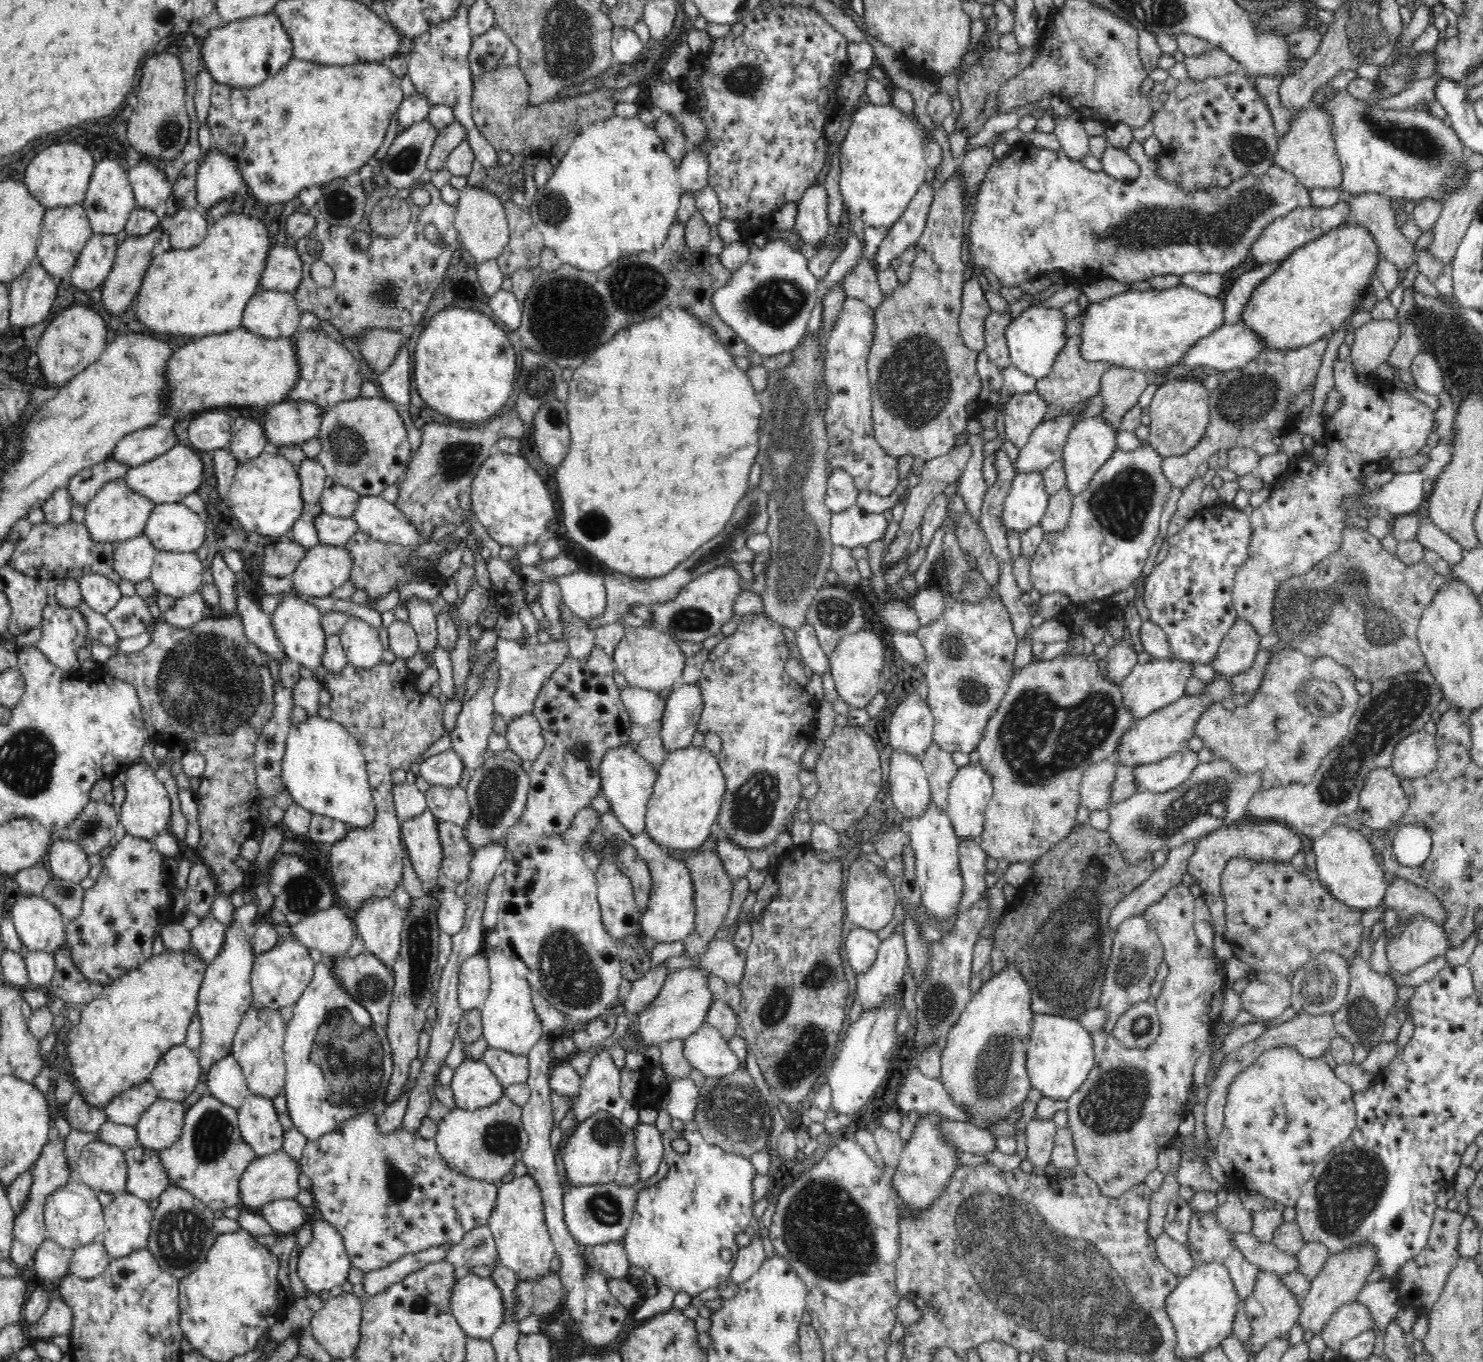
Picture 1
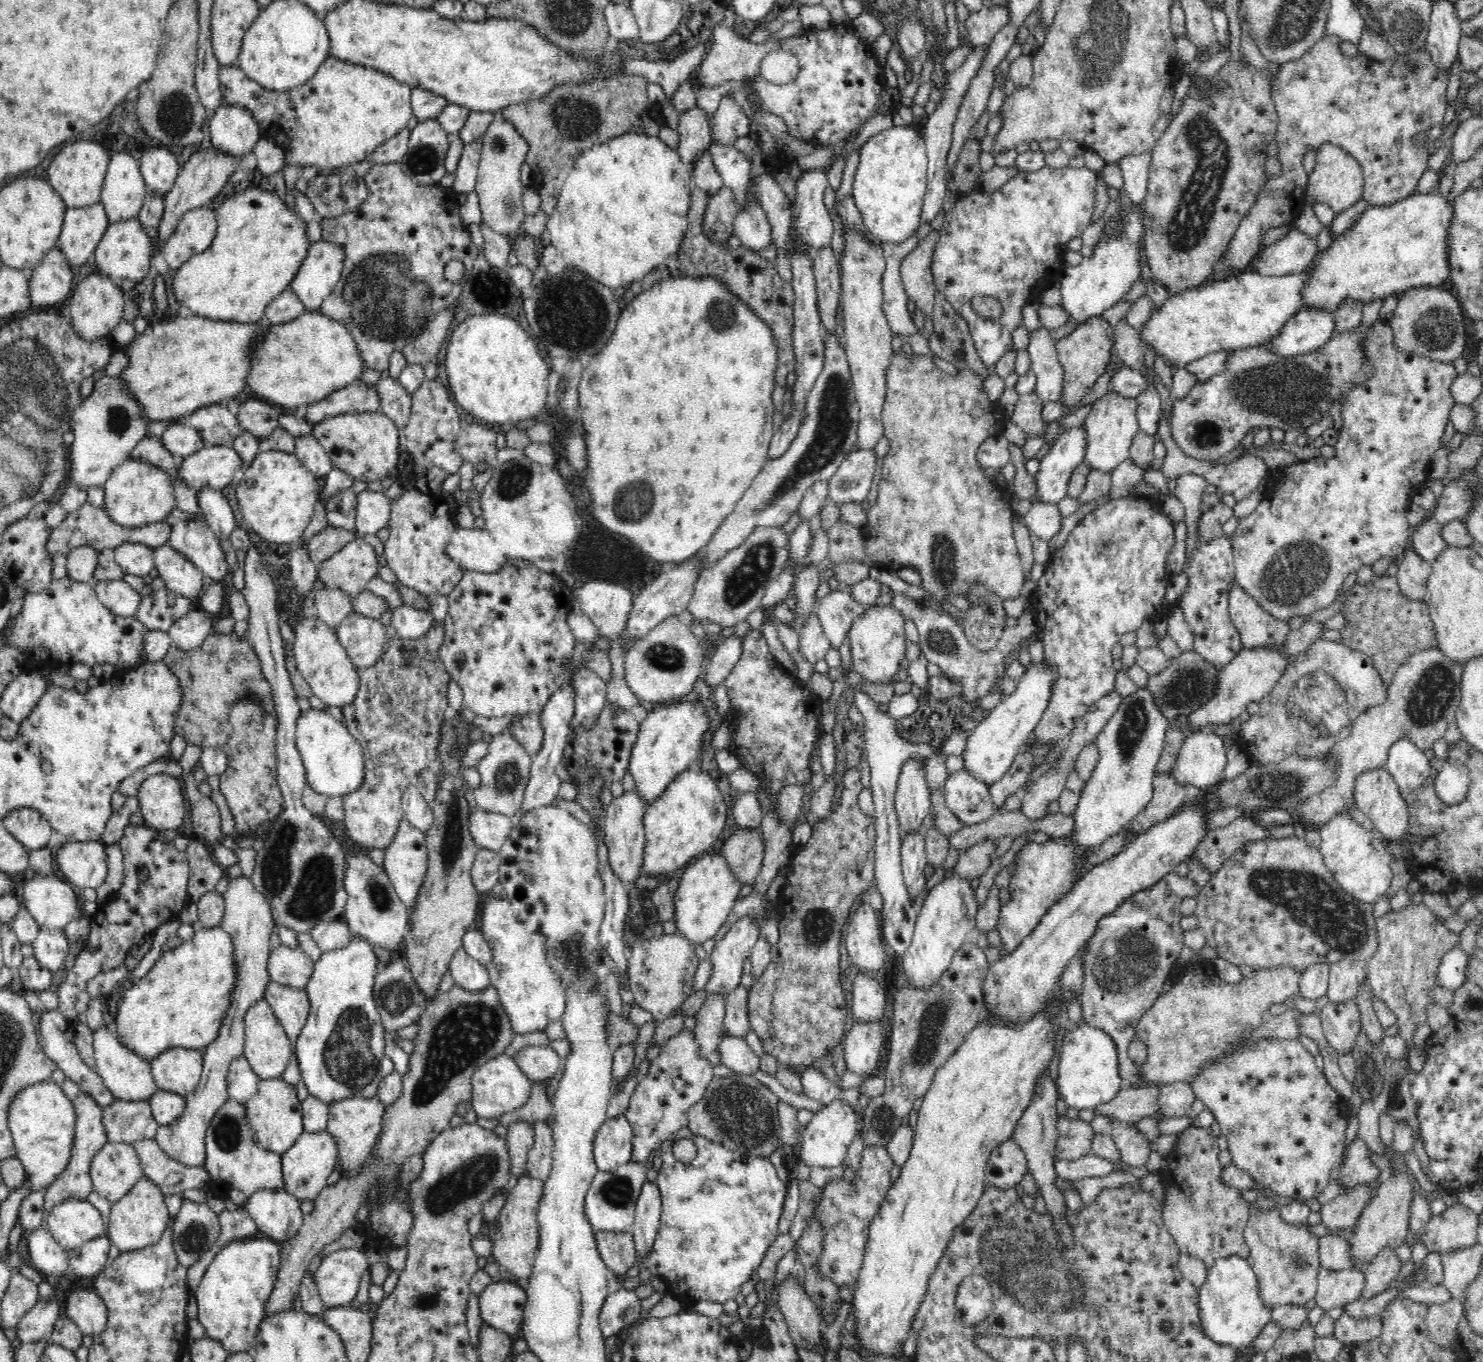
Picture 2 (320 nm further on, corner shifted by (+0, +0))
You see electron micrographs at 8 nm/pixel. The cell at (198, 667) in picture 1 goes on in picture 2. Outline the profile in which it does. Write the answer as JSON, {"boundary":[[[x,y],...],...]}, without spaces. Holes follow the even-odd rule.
{"boundary":[[[212,632],[200,647],[190,650],[180,650],[172,646],[162,662],[164,665],[168,666],[171,673],[179,679],[178,685],[183,689],[181,708],[178,710],[178,713],[174,715],[174,734],[183,736],[186,740],[186,745],[195,744],[202,749],[220,749],[226,754],[226,758],[229,759],[227,770],[220,776],[218,786],[220,786],[220,792],[222,792],[222,796],[224,796],[226,802],[228,802],[228,806],[230,806],[230,810],[232,810],[232,814],[234,814],[233,819],[236,820],[236,830],[238,830],[240,834],[242,834],[242,832],[249,833],[258,828],[262,822],[268,825],[281,813],[283,809],[283,798],[277,782],[277,759],[276,753],[274,752],[276,730],[275,705],[273,695],[271,694],[270,683],[268,683],[264,677],[255,650],[249,644],[248,640],[238,640],[234,634],[214,634],[214,632]]]}

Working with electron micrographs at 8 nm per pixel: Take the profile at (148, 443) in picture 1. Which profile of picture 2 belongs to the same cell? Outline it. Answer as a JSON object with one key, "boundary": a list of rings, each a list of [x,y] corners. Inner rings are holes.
{"boundary":[[[184,421],[168,426],[162,433],[160,438],[164,447],[176,456],[194,454],[206,445],[200,432]]]}

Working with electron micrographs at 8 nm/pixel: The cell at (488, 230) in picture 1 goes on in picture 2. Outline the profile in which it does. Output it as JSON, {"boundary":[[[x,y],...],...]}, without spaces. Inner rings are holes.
{"boundary":[[[500,119],[492,121],[480,139],[483,152],[474,191],[479,198],[482,223],[508,235],[518,230],[525,218],[522,195],[526,187],[521,182],[521,168],[529,152],[528,141],[514,129],[510,121]]]}

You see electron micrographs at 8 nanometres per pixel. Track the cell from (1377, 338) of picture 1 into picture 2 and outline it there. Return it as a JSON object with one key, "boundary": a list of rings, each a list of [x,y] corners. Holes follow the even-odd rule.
{"boundary":[[[1420,286],[1407,290],[1399,299],[1394,315],[1387,324],[1391,328],[1391,344],[1402,352],[1422,355],[1432,360],[1452,363],[1466,350],[1466,324],[1457,296],[1447,286]]]}

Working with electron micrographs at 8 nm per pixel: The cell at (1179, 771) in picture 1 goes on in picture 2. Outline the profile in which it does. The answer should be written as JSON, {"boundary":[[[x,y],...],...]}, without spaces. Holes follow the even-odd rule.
{"boundary":[[[1212,731],[1190,734],[1178,750],[1172,778],[1179,784],[1195,786],[1203,791],[1214,787],[1224,778],[1226,746],[1225,739]]]}

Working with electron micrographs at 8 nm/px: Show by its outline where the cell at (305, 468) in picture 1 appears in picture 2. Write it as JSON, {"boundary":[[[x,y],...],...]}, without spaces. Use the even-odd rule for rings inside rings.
{"boundary":[[[296,436],[294,454],[310,472],[318,478],[327,475],[333,468],[324,447],[312,436]]]}

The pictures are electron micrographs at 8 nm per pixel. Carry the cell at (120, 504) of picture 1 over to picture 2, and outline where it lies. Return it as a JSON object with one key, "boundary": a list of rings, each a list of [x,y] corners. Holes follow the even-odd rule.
{"boundary":[[[130,456],[117,466],[104,482],[103,508],[114,524],[139,527],[160,522],[175,508],[173,480],[166,471]]]}

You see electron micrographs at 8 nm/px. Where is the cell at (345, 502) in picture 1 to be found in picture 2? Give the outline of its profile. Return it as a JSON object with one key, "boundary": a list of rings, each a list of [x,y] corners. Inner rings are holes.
{"boundary":[[[366,489],[356,494],[356,497],[358,497],[358,506],[356,506],[355,528],[361,535],[376,534],[378,530],[389,525],[390,499],[384,492]]]}

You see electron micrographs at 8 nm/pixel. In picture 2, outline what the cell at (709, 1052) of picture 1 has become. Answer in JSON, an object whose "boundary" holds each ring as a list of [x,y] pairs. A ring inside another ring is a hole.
{"boundary":[[[732,1035],[724,1036],[718,1044],[721,1064],[738,1075],[754,1075],[760,1070],[760,1057],[750,1048],[746,1039]]]}

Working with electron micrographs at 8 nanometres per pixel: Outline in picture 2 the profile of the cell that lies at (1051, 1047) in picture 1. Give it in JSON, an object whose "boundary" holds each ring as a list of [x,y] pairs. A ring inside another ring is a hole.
{"boundary":[[[1080,1022],[1073,1024],[1064,1036],[1063,1051],[1058,1065],[1057,1091],[1067,1107],[1078,1111],[1110,1102],[1120,1092],[1118,1049],[1114,1040],[1102,1029]]]}

